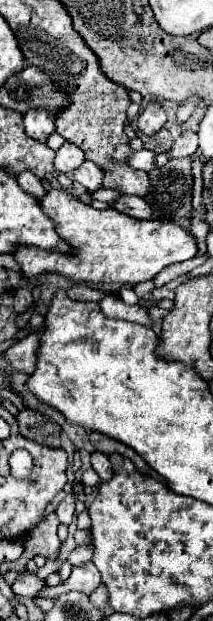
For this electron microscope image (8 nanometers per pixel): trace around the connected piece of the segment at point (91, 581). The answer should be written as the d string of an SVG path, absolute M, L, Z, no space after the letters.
M86 562L86 564L74 566L70 578L64 584L53 587L46 586L37 596L53 599L70 592L70 590L80 590L84 594L92 594L98 588L98 584L100 584L100 574L98 574L96 566L92 562Z

